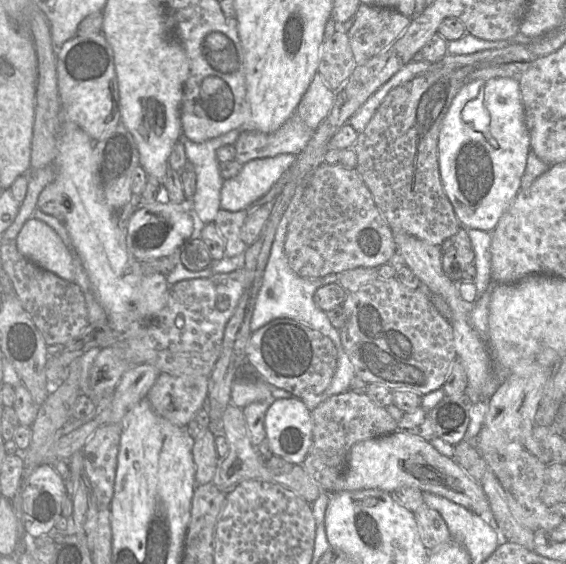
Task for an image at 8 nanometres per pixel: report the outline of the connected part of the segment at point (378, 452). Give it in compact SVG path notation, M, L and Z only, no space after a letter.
M399 430L356 443L348 454L345 472L334 484L333 493L377 489L392 494L396 489L404 486L418 488L422 492L434 493L460 504L479 515L490 527L497 531L497 521L492 514L487 496L481 484L470 477L454 458L442 455L429 441L415 434Z

